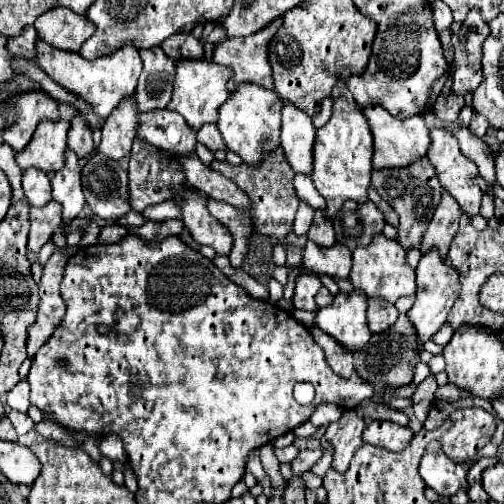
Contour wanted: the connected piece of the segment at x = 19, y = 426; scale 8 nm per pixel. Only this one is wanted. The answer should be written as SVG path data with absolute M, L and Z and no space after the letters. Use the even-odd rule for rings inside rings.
M10 411L8 413L8 419L12 421L14 429L18 435L24 435L28 433L32 427L34 427L34 421L28 417L28 413L20 413L20 411Z

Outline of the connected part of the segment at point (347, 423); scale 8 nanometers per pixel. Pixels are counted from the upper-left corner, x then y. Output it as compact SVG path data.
M344 411L342 417L338 421L334 421L332 425L326 427L324 437L334 445L336 453L334 453L334 461L332 467L340 473L344 473L350 465L352 455L356 453L356 449L364 443L362 441L362 431L364 431L366 423L364 419L356 413L356 411Z

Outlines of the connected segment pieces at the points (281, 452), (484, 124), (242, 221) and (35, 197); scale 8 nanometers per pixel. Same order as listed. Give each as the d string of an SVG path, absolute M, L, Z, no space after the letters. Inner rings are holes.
M290 445L290 447L282 447L282 449L274 447L274 455L278 457L280 463L284 463L284 461L292 461L292 459L298 455L298 447L294 447L294 445Z
M474 113L474 117L472 117L472 121L470 121L470 129L472 129L472 133L474 135L478 135L478 137L484 137L486 135L486 131L488 131L488 119L484 117L484 115L480 115L480 113Z
M210 201L208 203L210 213L232 233L234 245L232 245L232 267L240 267L248 255L250 249L250 237L252 237L252 221L248 209L236 209L232 205L226 205L224 201Z
M26 169L22 175L22 187L24 187L24 193L26 193L30 205L34 205L34 207L42 207L52 199L50 197L50 179L40 169Z

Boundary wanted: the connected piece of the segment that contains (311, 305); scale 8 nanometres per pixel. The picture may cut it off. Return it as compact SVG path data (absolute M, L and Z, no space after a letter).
M300 275L296 281L296 289L294 289L294 307L296 309L308 309L308 311L316 311L316 293L320 289L320 279L316 275Z

